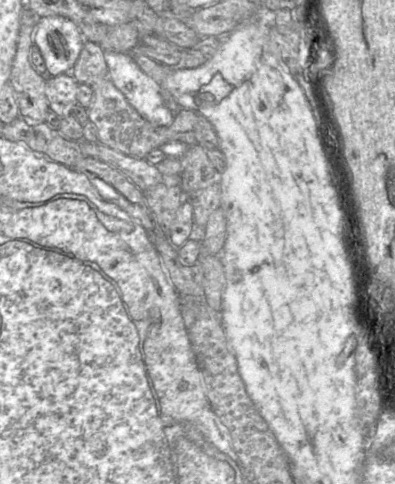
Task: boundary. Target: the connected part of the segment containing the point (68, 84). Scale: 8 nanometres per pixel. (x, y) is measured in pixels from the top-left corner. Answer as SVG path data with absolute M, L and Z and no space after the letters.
M71 72L47 79L45 92L49 109L62 118L70 115L73 107L78 103L77 88L78 82L71 75Z

